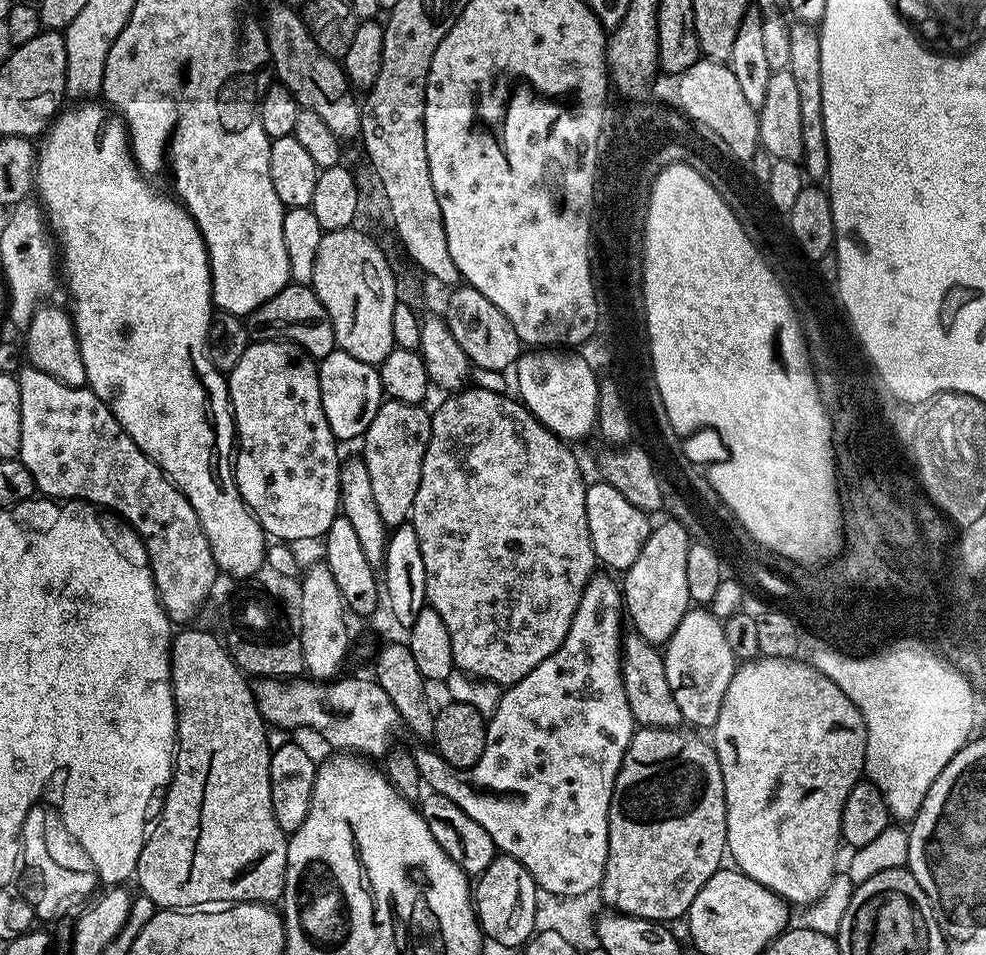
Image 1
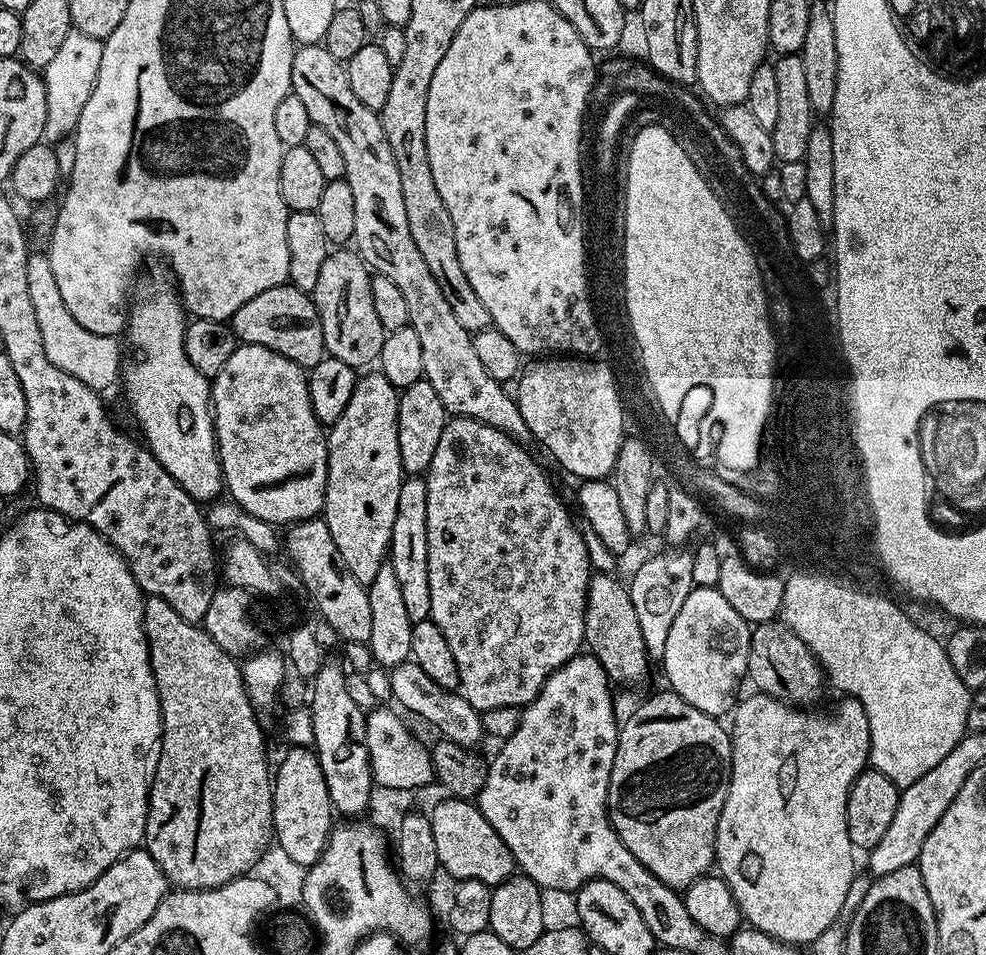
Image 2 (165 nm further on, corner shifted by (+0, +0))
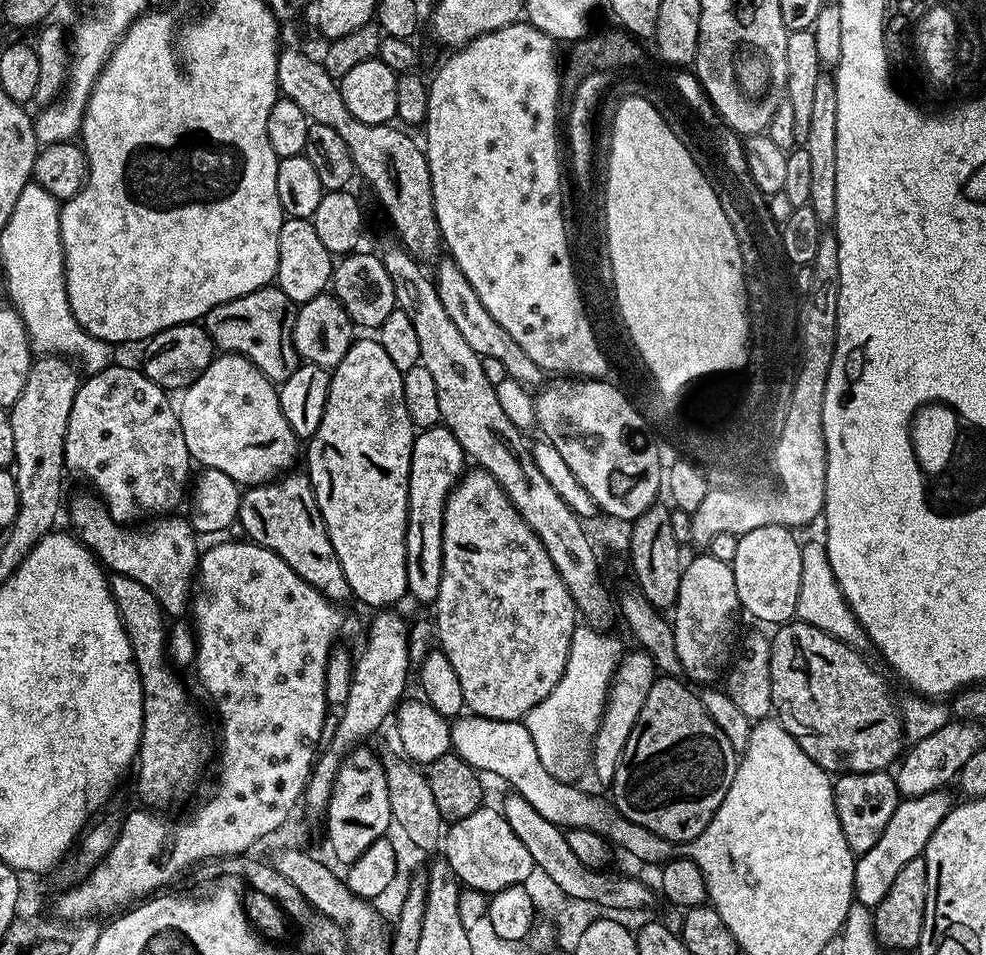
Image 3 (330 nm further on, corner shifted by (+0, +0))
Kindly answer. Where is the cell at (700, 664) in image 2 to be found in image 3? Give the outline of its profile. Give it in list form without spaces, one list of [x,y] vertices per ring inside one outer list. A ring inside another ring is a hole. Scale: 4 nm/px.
[[[701,554],[694,557],[689,564],[687,561],[683,565],[678,598],[671,613],[673,616],[670,616],[670,623],[680,670],[689,681],[697,680],[697,685],[708,686],[716,682],[719,676],[721,679],[725,675],[734,655],[734,641],[737,639],[736,612],[738,613],[739,608],[731,564],[718,562],[718,558]]]

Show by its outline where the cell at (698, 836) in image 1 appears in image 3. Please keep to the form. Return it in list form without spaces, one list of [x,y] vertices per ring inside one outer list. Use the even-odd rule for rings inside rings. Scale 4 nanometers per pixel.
[[[667,674],[653,682],[650,694],[646,694],[646,703],[642,705],[642,714],[638,714],[638,722],[634,722],[630,738],[626,738],[618,770],[610,785],[611,803],[621,815],[664,839],[678,843],[697,840],[702,830],[706,830],[710,818],[714,818],[718,806],[722,806],[726,790],[730,790],[734,782],[738,763],[738,754],[730,742],[726,742],[726,734],[718,730],[718,726],[706,714],[699,695],[691,692],[687,686],[683,679]]]

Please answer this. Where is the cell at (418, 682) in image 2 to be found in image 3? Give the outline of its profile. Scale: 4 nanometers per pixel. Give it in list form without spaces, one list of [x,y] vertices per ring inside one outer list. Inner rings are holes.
[[[464,714],[457,717],[451,723],[450,730],[451,749],[457,756],[462,758],[464,762],[476,771],[482,774],[490,772],[492,775],[505,780],[506,783],[511,785],[510,788],[515,793],[521,795],[529,804],[532,804],[532,808],[534,808],[538,814],[563,829],[588,828],[607,840],[613,847],[617,849],[622,848],[632,854],[636,859],[646,864],[656,864],[655,866],[668,863],[671,859],[692,860],[695,852],[698,851],[698,842],[696,840],[678,843],[664,839],[661,835],[654,834],[652,831],[646,830],[645,827],[630,822],[630,820],[621,815],[615,808],[615,805],[609,803],[605,797],[602,799],[592,794],[589,795],[580,790],[578,788],[580,787],[579,785],[554,778],[554,776],[542,766],[542,760],[538,757],[538,750],[535,749],[534,740],[523,721],[488,719],[485,716]]]

